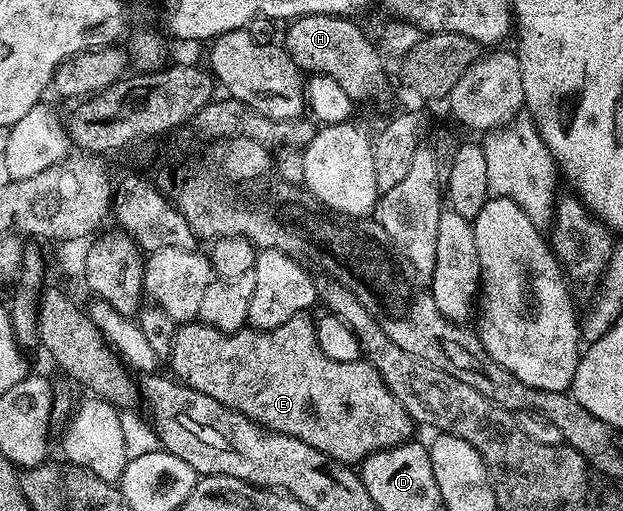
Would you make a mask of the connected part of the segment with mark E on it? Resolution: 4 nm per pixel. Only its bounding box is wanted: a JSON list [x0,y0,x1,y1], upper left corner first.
[168,313,415,465]

